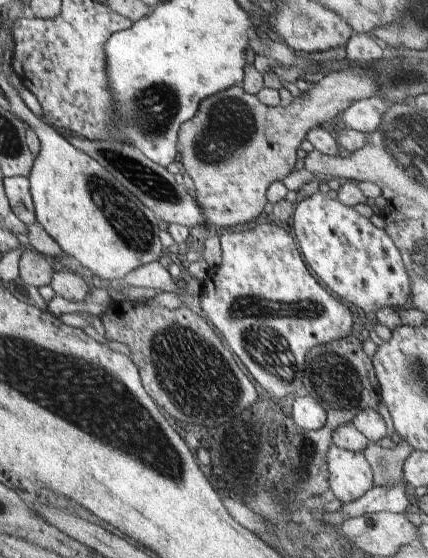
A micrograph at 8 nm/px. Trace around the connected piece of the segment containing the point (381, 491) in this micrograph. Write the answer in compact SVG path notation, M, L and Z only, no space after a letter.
M403 475L400 484L375 486L356 502L343 503L339 510L348 514L351 518L380 511L407 512L410 508L410 502L408 502L406 488L404 488L406 483L408 483L406 476Z

